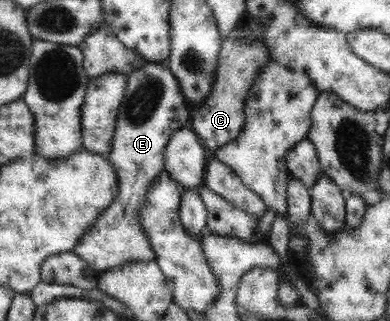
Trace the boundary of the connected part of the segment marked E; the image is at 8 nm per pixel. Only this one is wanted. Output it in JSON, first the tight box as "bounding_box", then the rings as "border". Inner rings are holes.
{"bounding_box":[73,62,192,272],"border":[[[147,62],[128,74],[107,158],[117,175],[117,193],[73,249],[96,272],[156,259],[148,235],[139,223],[140,209],[146,203],[145,195],[151,184],[164,171],[165,146],[171,134],[189,124],[192,109],[177,78],[161,62]]]}

